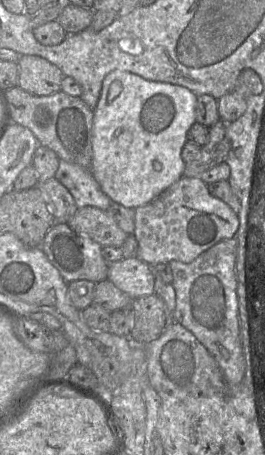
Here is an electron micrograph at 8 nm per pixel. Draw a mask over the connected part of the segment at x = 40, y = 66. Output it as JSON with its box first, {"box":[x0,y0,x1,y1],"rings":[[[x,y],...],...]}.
{"box":[17,55,64,96],"rings":[[[23,55],[17,65],[17,86],[22,90],[36,96],[49,96],[61,91],[64,75],[48,60],[36,55]]]}

